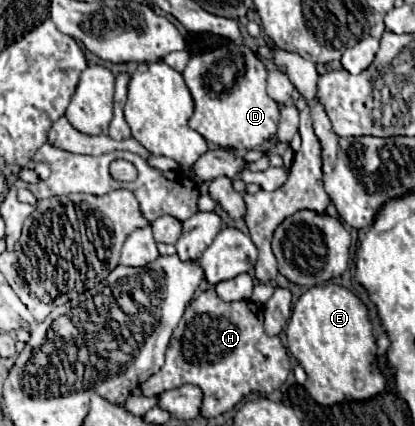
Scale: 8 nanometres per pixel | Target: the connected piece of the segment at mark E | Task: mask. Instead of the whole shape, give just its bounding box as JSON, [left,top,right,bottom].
[287,283,385,405]

